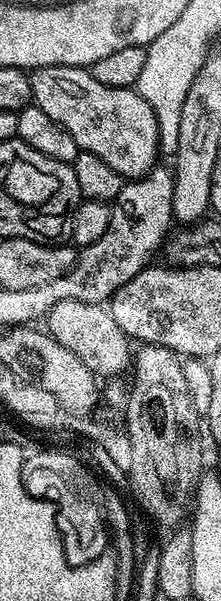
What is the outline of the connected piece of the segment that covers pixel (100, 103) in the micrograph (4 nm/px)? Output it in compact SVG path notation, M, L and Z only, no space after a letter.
M65 64L37 68L31 73L31 77L35 107L46 110L46 114L50 114L50 118L54 118L58 126L65 128L80 151L102 158L102 162L108 163L128 180L139 180L157 167L158 157L161 155L158 118L154 118L150 102L146 102L146 98L142 98L135 88L102 86L102 82L98 82L98 78L94 78L87 67L71 68Z

